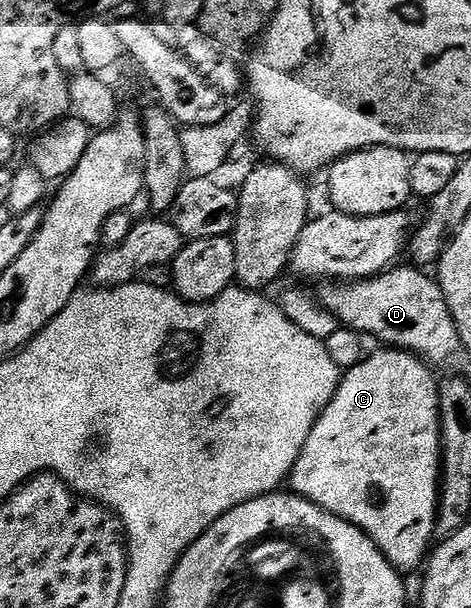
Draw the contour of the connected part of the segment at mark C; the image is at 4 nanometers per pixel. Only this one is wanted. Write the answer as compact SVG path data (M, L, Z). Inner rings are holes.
M388 346L380 349L382 352L371 351L353 368L348 369L342 375L341 381L337 383L333 397L326 408L316 413L311 434L307 434L307 442L290 472L290 489L302 496L303 499L317 504L331 515L337 516L340 520L346 520L360 528L366 536L370 536L377 548L389 559L389 565L396 568L402 574L408 574L422 567L427 553L430 551L431 543L429 538L435 534L435 523L437 518L437 498L439 495L439 475L441 473L441 431L439 430L439 412L437 406L437 385L438 377L433 377L430 365L426 364L420 356L414 356L411 352L402 352L399 348Z

